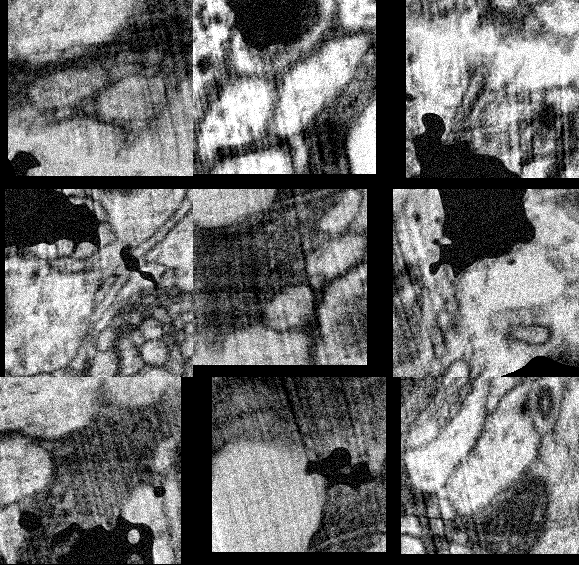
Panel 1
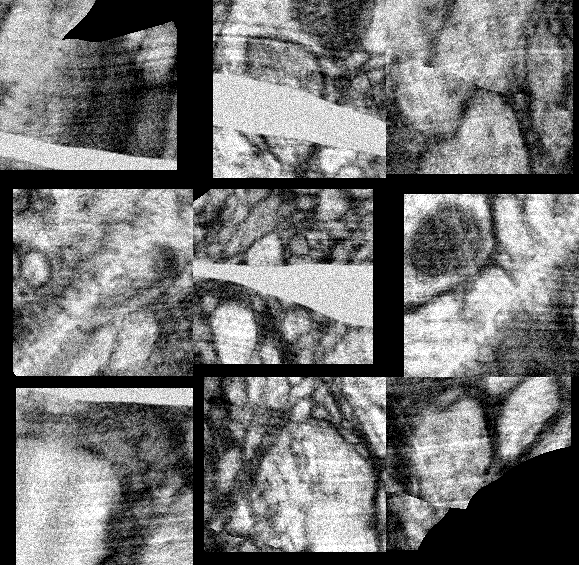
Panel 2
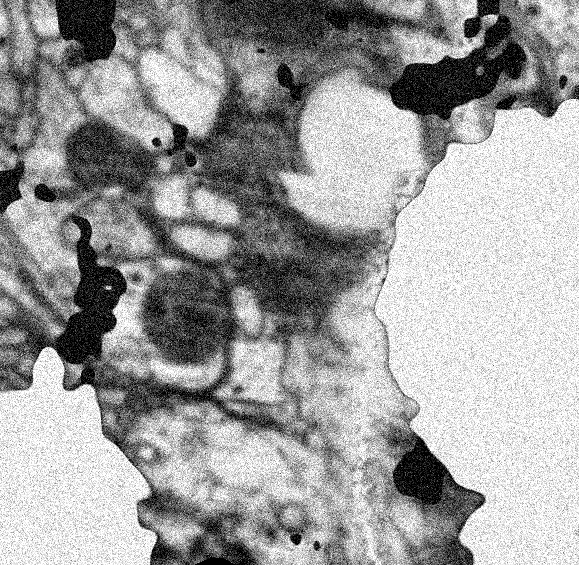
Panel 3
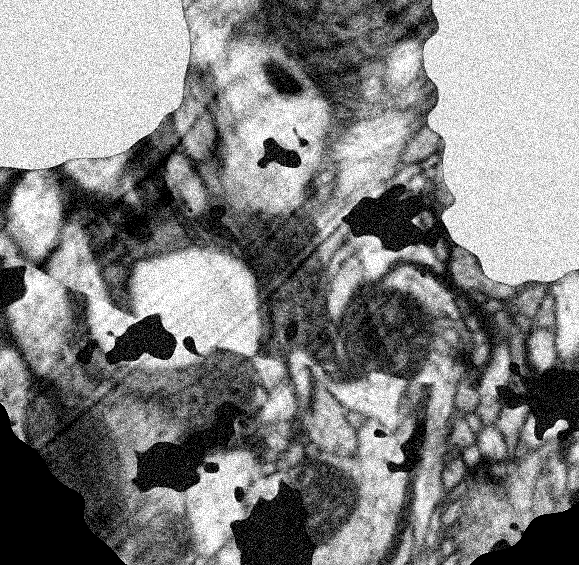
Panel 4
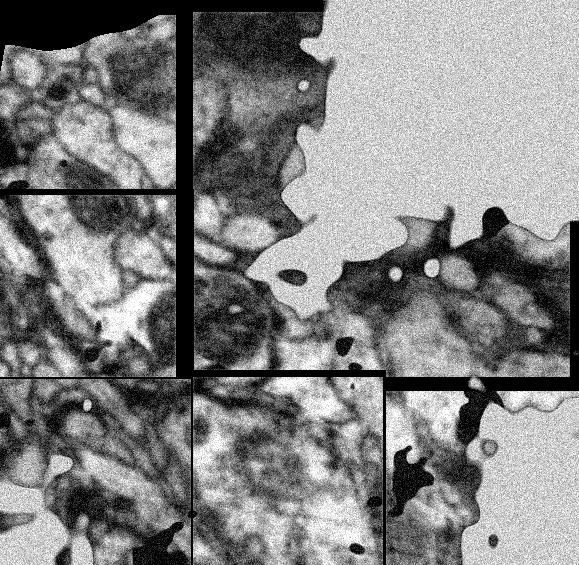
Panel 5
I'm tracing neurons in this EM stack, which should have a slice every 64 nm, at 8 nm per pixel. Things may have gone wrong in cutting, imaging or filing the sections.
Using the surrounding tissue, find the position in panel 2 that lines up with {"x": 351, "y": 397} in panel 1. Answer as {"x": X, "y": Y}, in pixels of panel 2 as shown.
{"x": 98, "y": 99}

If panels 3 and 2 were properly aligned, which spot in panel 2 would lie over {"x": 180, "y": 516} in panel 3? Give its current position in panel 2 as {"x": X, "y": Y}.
{"x": 258, "y": 509}

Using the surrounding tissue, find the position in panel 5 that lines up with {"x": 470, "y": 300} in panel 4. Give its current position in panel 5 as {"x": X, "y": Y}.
{"x": 165, "y": 394}

